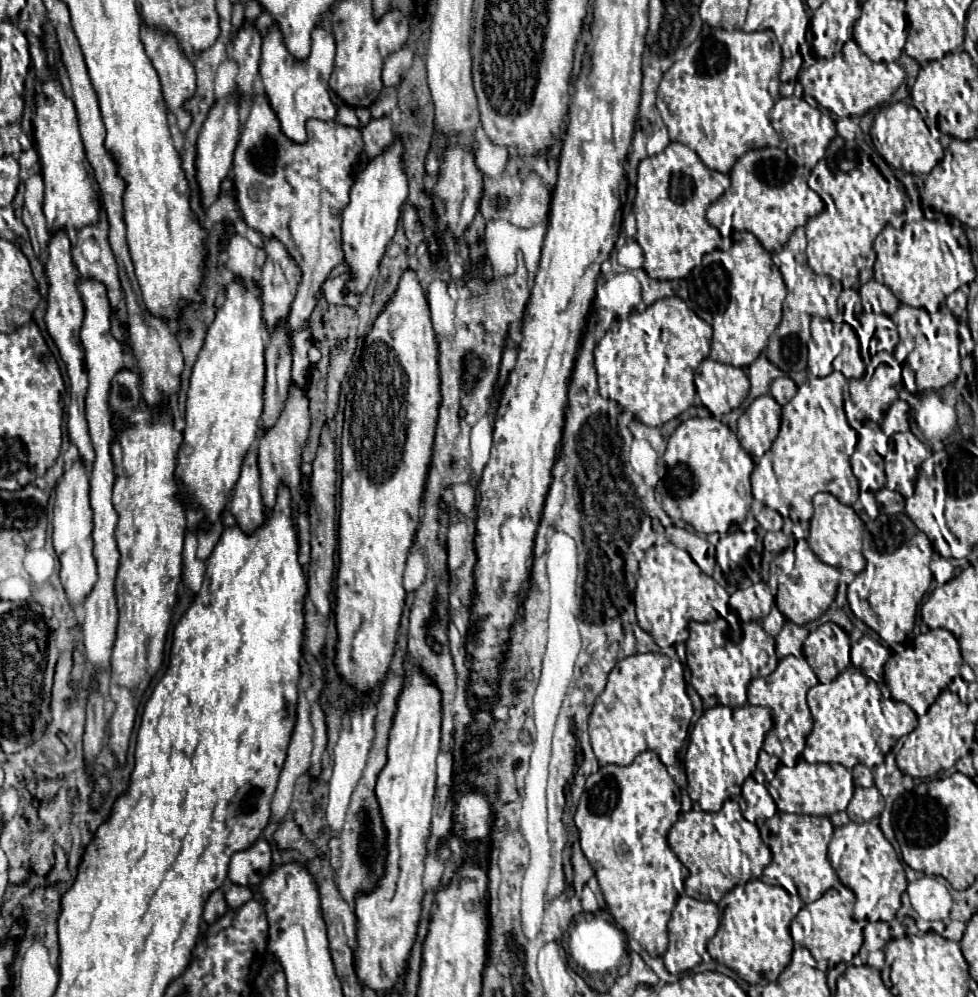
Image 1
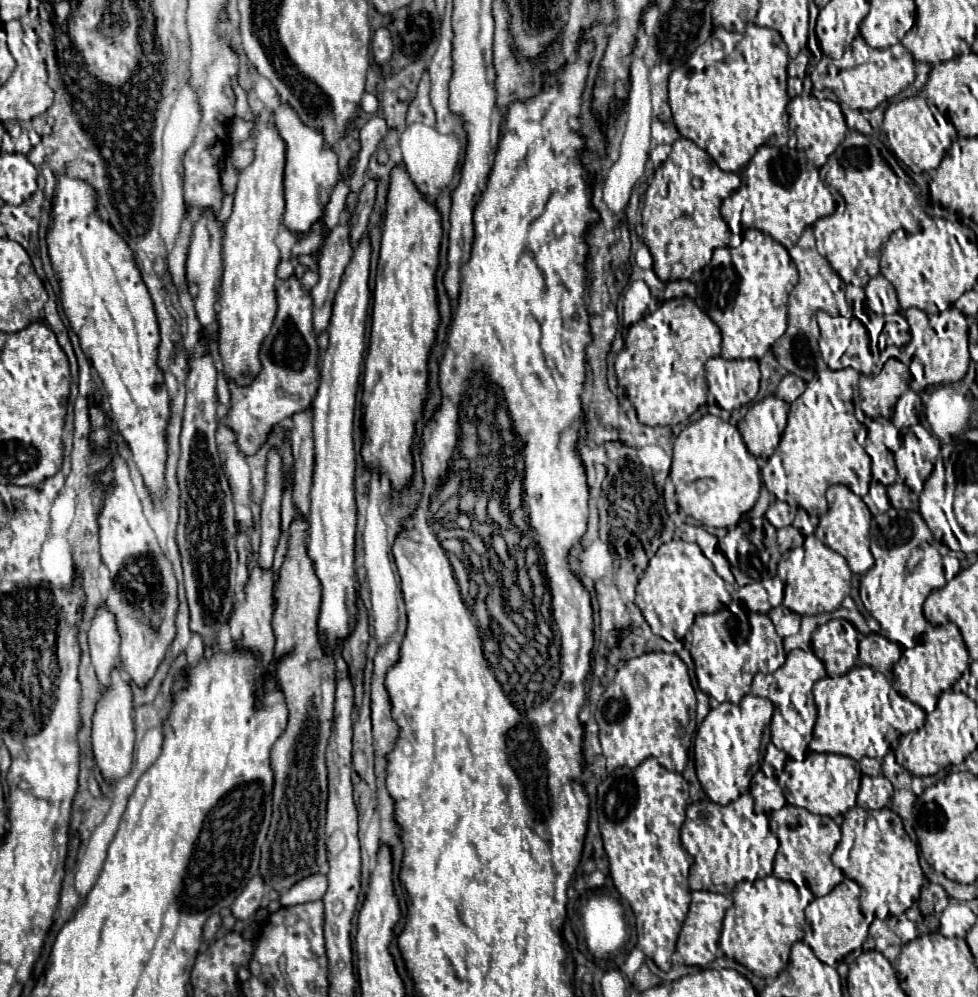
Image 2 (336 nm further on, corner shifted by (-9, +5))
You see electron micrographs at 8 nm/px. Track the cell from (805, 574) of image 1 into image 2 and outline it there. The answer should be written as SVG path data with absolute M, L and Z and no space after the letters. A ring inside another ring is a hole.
M807 536L805 538L805 562L795 578L795 588L791 592L791 598L787 598L787 590L785 590L785 598L783 604L789 606L793 612L805 616L805 614L823 614L823 612L833 612L841 606L843 598L849 594L851 590L851 570L847 566L847 560L837 554L835 550L831 550L829 546L825 546L821 540L817 540L815 536Z

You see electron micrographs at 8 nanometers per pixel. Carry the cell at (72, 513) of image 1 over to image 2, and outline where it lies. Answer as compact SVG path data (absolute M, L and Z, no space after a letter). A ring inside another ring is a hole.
M105 602L97 606L89 628L89 652L97 678L101 686L107 688L111 680L111 668L119 664L119 632L115 624L115 614L107 608Z

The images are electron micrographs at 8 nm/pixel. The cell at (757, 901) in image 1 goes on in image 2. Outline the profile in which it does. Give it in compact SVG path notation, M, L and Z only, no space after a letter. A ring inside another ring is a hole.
M765 876L754 882L743 881L733 890L733 904L727 911L719 938L719 946L727 958L735 958L739 964L743 964L747 970L751 970L755 976L761 978L777 978L779 972L787 968L789 962L789 950L793 942L803 938L803 922L805 922L805 908L813 901L814 895L802 880L802 886L798 887L793 882L779 880L775 876Z

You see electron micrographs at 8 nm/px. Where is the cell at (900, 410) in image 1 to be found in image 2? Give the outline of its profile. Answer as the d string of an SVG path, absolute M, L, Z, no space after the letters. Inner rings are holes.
M907 390L893 412L893 424L900 430L902 428L915 426L919 422L919 414L923 412L923 402L918 393Z

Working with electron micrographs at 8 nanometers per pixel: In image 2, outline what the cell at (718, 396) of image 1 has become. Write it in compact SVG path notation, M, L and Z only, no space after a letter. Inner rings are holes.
M721 356L705 362L709 392L723 410L735 410L749 404L759 392L757 360L725 360Z

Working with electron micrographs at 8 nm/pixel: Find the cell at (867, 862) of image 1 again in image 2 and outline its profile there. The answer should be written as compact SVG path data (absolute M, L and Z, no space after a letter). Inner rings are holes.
M855 806L845 814L841 832L841 842L831 860L847 878L861 886L861 911L868 923L876 918L905 914L919 900L925 876L919 866L917 846L903 830L899 816L889 808L865 810Z

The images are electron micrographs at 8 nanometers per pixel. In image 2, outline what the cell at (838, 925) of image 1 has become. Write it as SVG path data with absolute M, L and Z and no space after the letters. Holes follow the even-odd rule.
M845 877L841 884L837 884L827 896L815 898L805 908L806 924L803 941L811 946L811 950L821 962L829 966L837 966L849 952L859 950L867 940L869 924L861 914L860 892L859 885Z

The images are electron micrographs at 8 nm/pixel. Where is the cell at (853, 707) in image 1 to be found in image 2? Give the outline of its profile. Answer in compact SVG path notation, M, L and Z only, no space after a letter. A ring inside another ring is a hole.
M855 666L851 672L839 678L823 678L813 686L815 704L817 704L817 724L813 730L813 740L809 750L823 754L843 754L853 760L861 760L863 756L869 758L883 758L891 750L895 750L899 738L907 732L923 728L925 712L917 704L909 702L907 698L899 696L888 679L880 672L875 672L867 666Z

